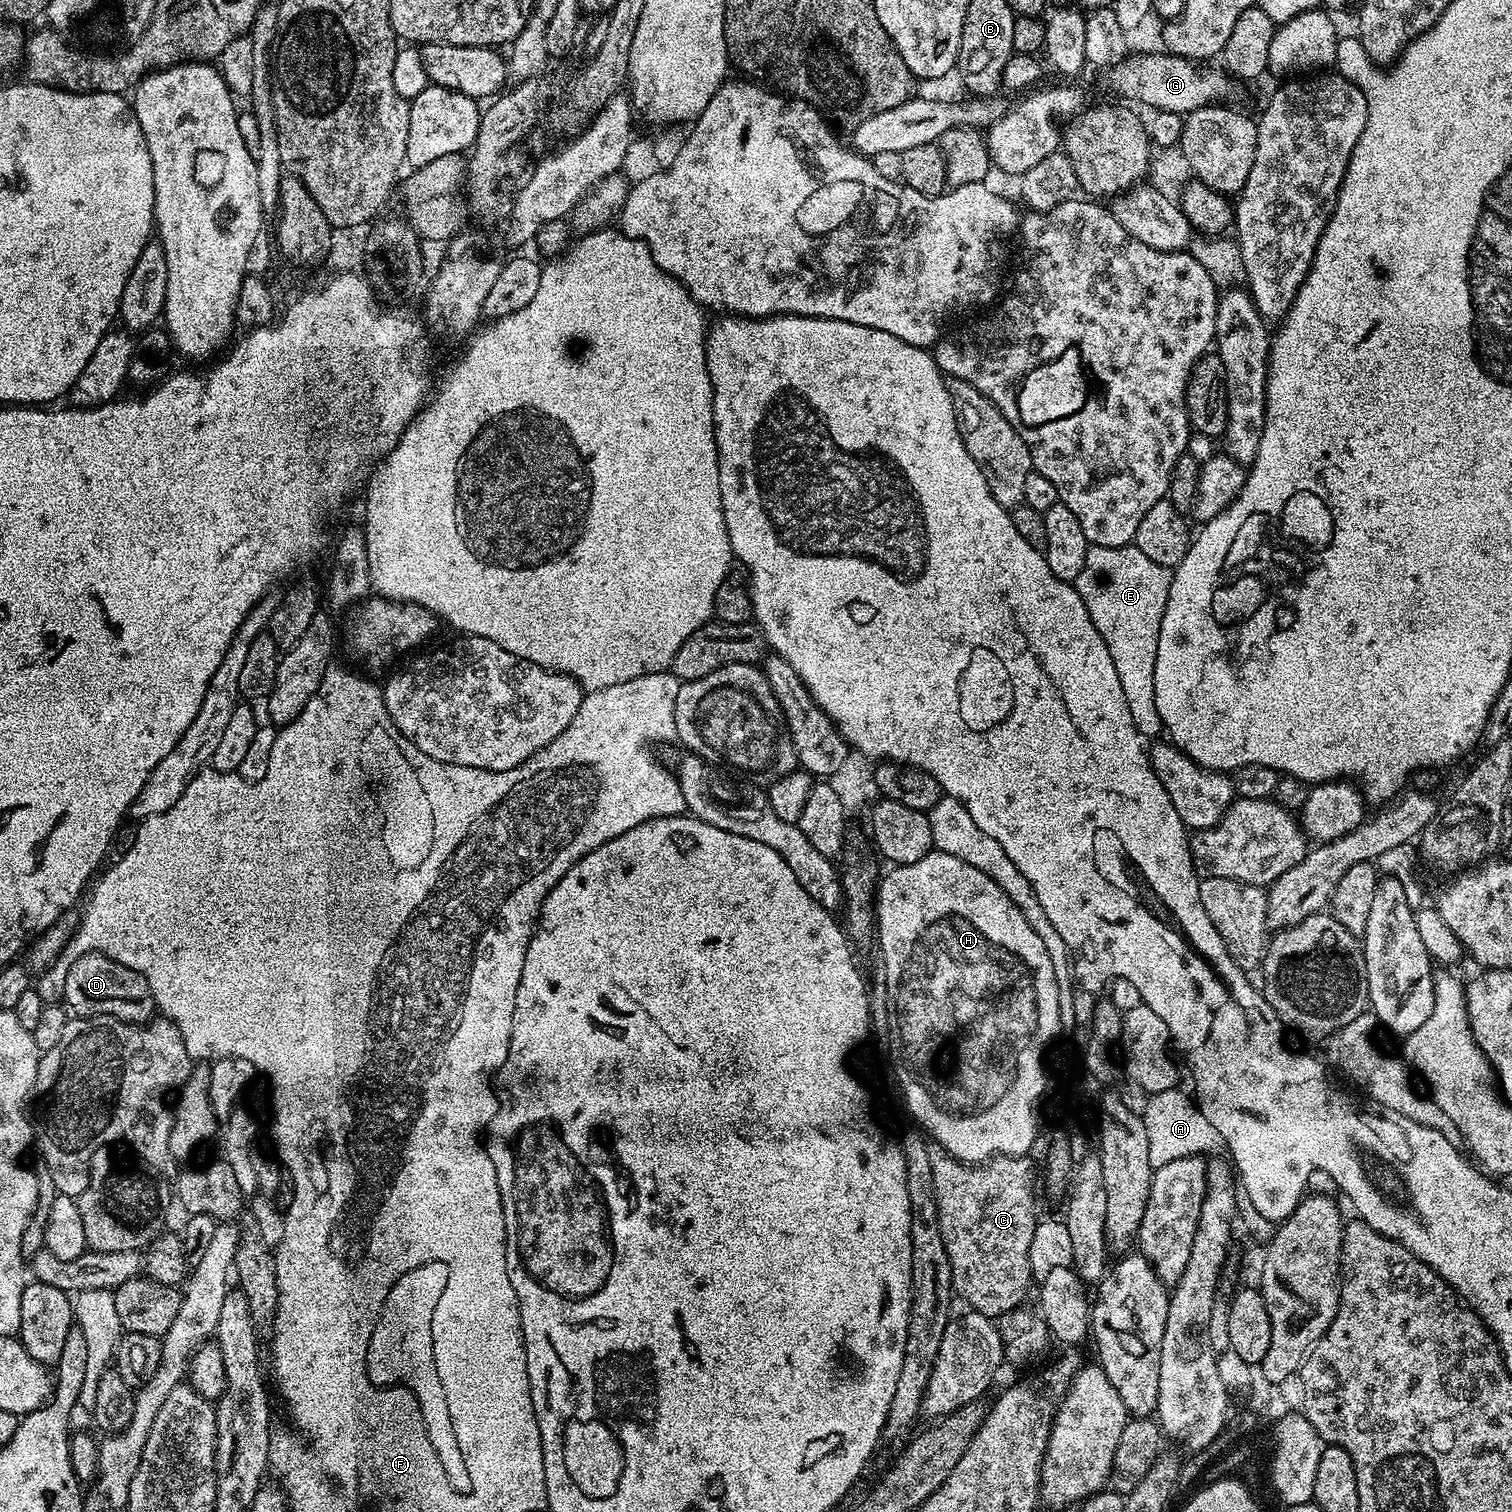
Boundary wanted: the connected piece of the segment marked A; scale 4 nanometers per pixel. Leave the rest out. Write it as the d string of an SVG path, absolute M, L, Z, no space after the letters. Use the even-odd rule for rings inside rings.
M1175 1087L1148 1096L1144 1110L1141 1109L1140 1115L1147 1133L1148 1160L1154 1170L1166 1166L1169 1162L1174 1162L1175 1159L1200 1153L1208 1156L1214 1154L1212 1156L1216 1158L1227 1153L1222 1134L1219 1134L1218 1130L1207 1121L1199 1105L1181 1090Z

